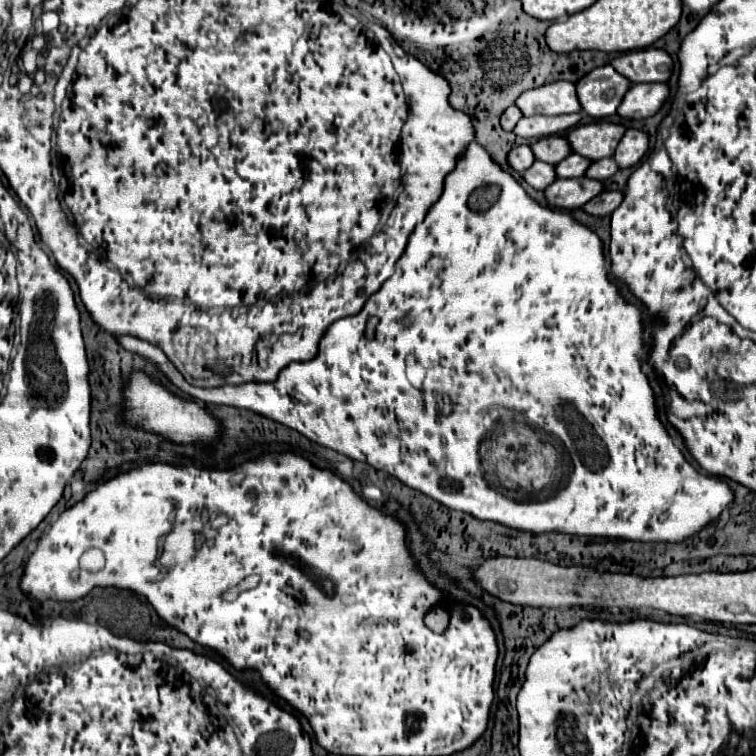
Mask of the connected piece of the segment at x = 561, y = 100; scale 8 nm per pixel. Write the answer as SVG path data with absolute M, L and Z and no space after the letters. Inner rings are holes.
M553 82L535 90L527 90L517 98L515 104L523 110L523 116L555 116L583 112L573 82Z

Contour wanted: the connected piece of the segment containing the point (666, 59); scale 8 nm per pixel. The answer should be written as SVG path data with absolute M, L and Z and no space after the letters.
M645 48L645 50L621 54L611 64L619 74L629 78L633 84L667 82L673 74L673 60L669 52L659 48Z

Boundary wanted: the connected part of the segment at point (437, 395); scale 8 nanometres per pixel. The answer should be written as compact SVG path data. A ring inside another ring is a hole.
M477 142L469 144L465 156L457 162L455 170L451 174L447 174L445 190L443 190L441 198L435 202L435 206L429 208L425 220L415 226L403 256L397 260L395 274L381 286L379 292L375 292L367 300L365 312L361 310L359 314L337 320L333 326L329 326L329 330L325 332L325 336L319 342L317 358L307 360L307 362L291 362L287 368L283 368L279 372L279 378L275 382L251 382L251 384L221 386L221 388L195 388L183 380L183 376L175 370L175 366L167 360L167 356L157 346L151 346L147 342L131 338L131 336L119 338L119 344L123 344L123 348L129 350L131 354L137 354L137 356L149 360L161 374L167 376L167 380L171 384L175 384L181 392L185 392L187 396L191 396L195 400L201 400L207 404L227 404L227 406L235 406L235 408L253 410L261 416L267 416L279 424L285 424L285 426L301 432L303 436L307 436L309 440L313 440L325 448L331 448L339 454L345 454L351 460L371 464L373 468L395 476L405 486L427 494L429 498L437 500L439 504L447 506L449 510L459 510L459 512L471 514L477 520L497 522L497 524L509 526L513 530L531 532L531 534L559 532L559 534L567 534L567 536L615 538L615 540L631 540L631 542L671 542L671 544L675 544L675 542L685 542L687 538L693 538L693 534L699 534L699 530L713 524L721 516L721 512L727 510L727 506L731 506L735 502L735 494L727 486L727 482L721 482L715 476L703 474L693 464L687 462L685 454L681 452L681 448L675 444L675 440L669 436L665 424L661 422L657 406L655 406L655 392L649 384L649 378L647 378L647 372L643 370L643 360L641 360L641 354L647 346L643 310L635 304L629 304L619 290L619 282L611 280L611 266L605 260L601 238L593 230L589 230L587 226L579 224L571 214L545 208L537 200L533 200L523 190L523 186L509 172L505 172L497 162L493 162L493 158L487 154L487 150L483 150L483 146L479 146ZM485 194L497 196L497 200L493 202L493 198L491 198L489 206L479 206L481 204L479 198L483 198ZM405 314L411 316L411 328L403 328L401 324L395 322L397 318L401 318ZM411 354L427 370L427 378L425 378L419 392L405 378L405 358ZM445 404L449 404L447 414L443 410ZM493 408L509 408L509 410L515 408L517 412L533 414L533 424L539 428L545 428L547 424L565 422L565 430L561 436L563 436L563 444L565 444L567 452L571 454L571 462L575 464L575 474L569 476L565 488L561 488L557 492L557 496L553 496L549 500L541 500L541 502L521 502L519 504L519 502L513 502L513 500L505 498L503 494L495 492L483 480L481 464L479 464L479 442L481 442L485 432L488 431L488 434L492 432L492 429L487 430L487 428L493 424L493 420L489 416L489 412ZM567 412L569 412L569 422L573 418L573 426L569 432L567 432Z

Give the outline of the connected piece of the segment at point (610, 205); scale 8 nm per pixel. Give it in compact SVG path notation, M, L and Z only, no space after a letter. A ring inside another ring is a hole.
M605 190L603 194L599 194L591 202L587 202L583 206L583 210L593 214L593 216L607 216L607 214L611 214L619 206L619 202L623 202L623 192L621 190L617 190L617 192Z

